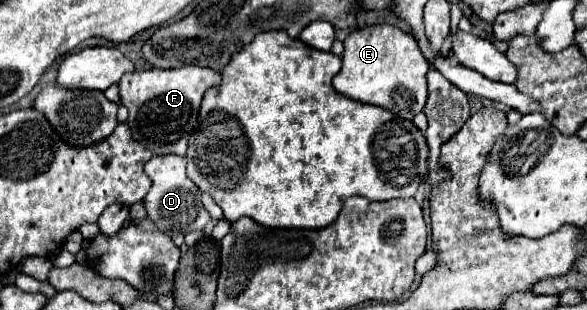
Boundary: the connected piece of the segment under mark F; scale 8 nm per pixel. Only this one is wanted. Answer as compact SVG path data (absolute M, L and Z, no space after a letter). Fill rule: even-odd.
M186 65L180 69L142 69L126 73L120 87L120 103L128 109L128 125L134 139L154 155L184 155L188 137L194 131L202 95L208 87L220 83L220 73L208 67Z

